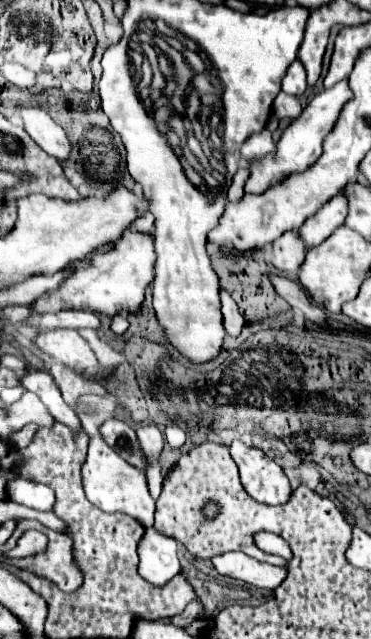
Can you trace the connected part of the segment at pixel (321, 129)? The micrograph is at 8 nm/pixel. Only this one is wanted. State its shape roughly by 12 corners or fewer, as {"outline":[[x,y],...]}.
{"outline":[[324,89],[284,129],[276,151],[250,161],[246,193],[264,193],[322,155],[348,99]]}

